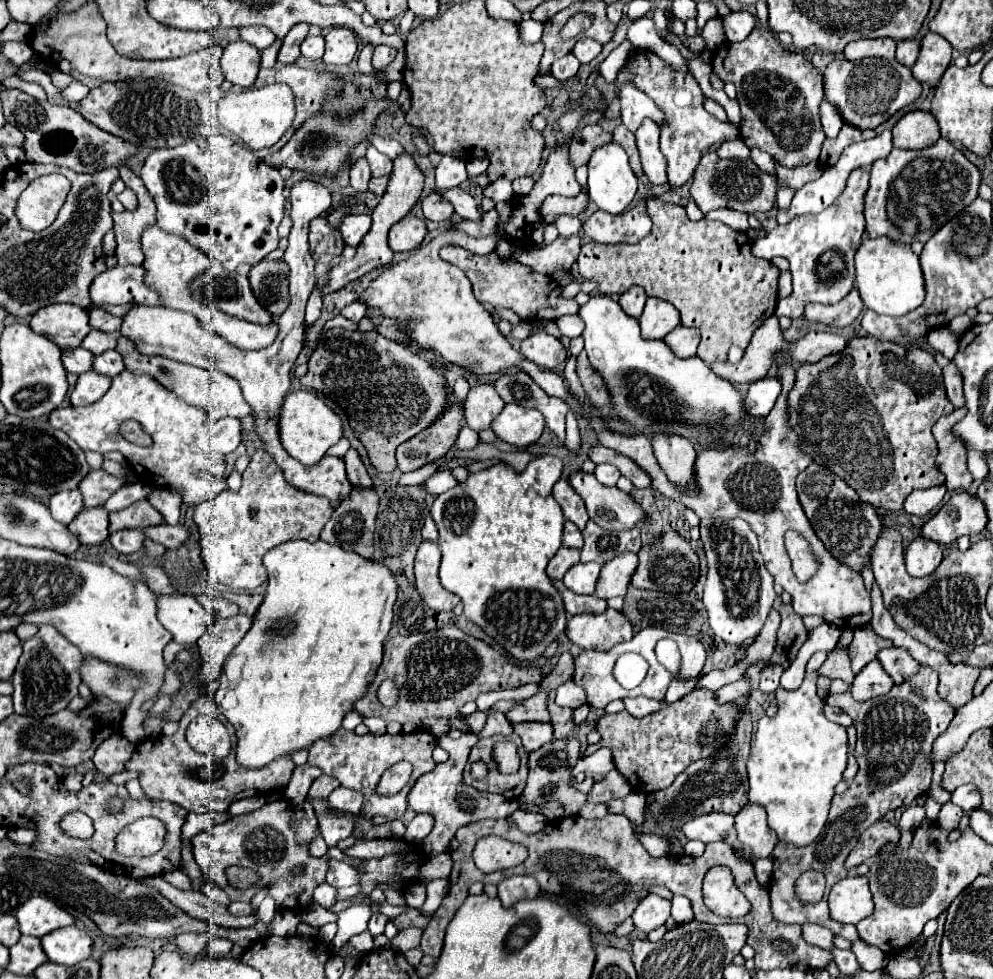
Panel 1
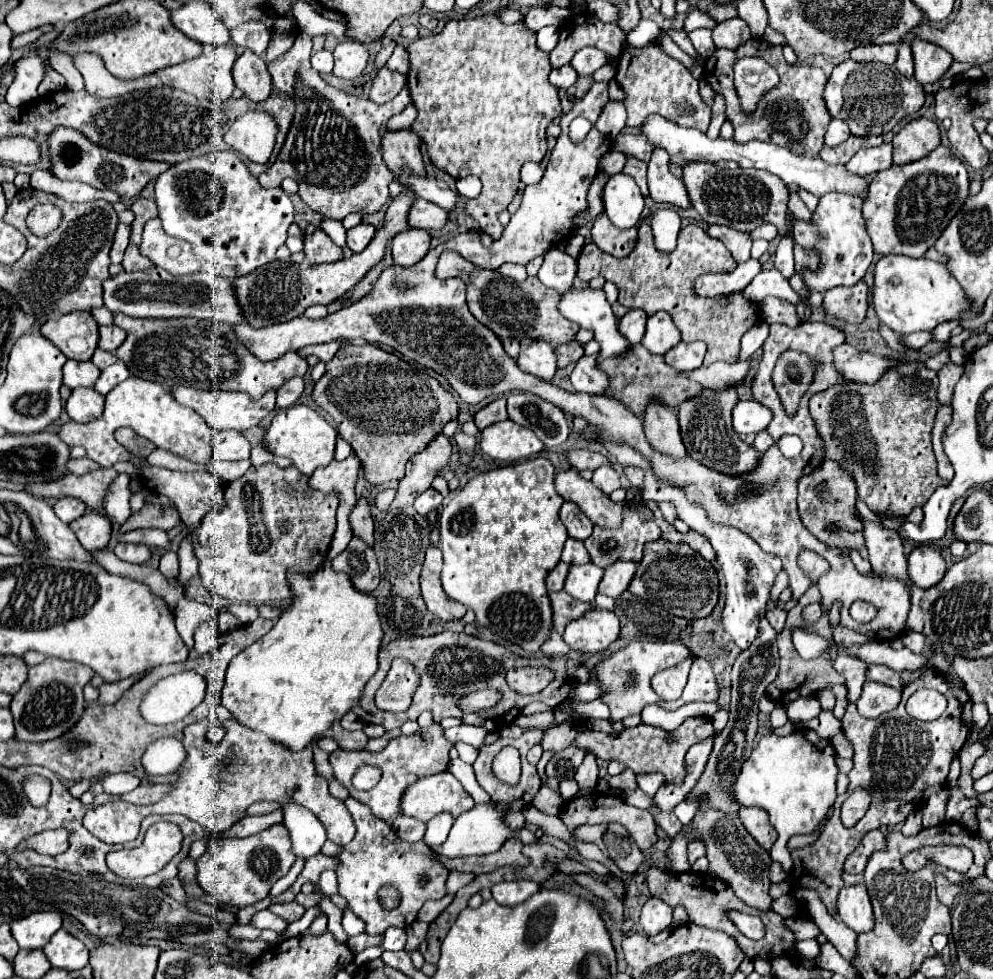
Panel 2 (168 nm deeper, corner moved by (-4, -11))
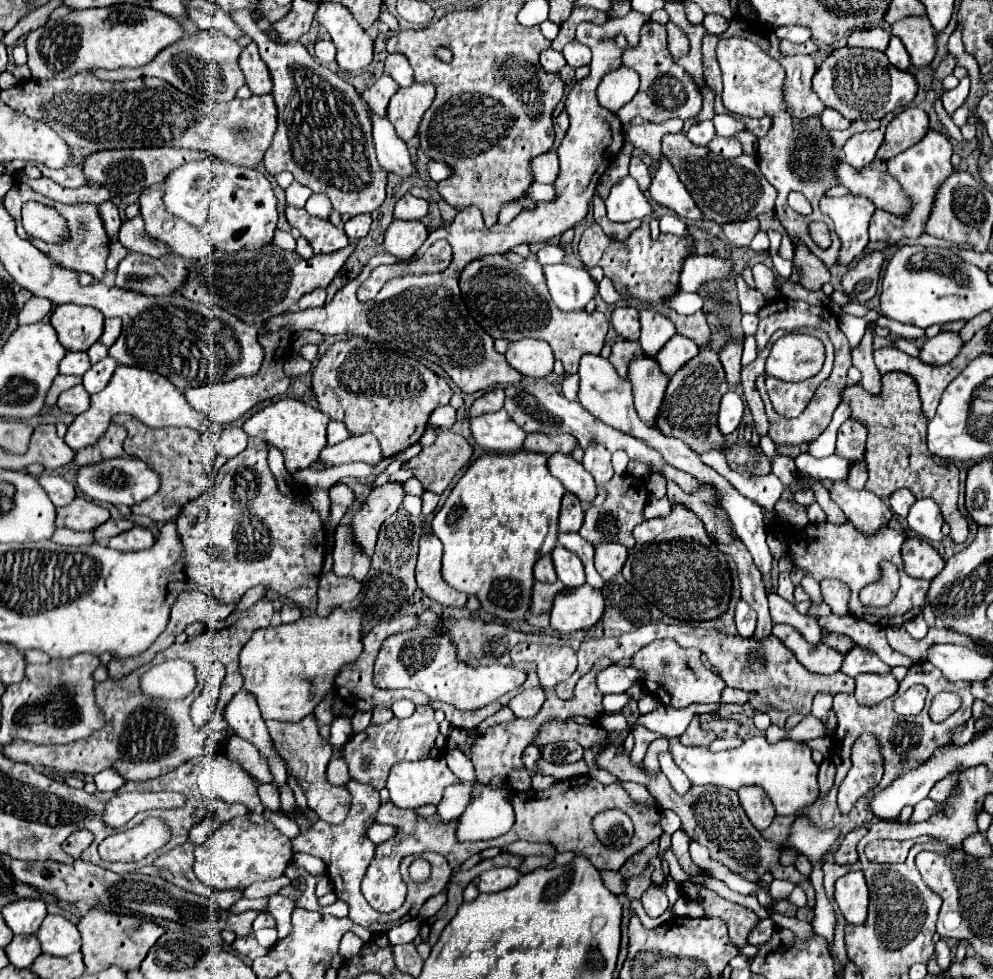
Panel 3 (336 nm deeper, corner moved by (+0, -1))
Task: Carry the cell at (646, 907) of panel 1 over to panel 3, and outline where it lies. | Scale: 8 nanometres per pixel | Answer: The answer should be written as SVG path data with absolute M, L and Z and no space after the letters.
M648 889L642 895L642 907L650 917L660 917L668 909L668 897L660 889Z

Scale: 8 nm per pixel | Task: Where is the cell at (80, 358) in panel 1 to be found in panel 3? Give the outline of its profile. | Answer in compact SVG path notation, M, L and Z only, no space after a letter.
M68 351L64 359L60 361L60 373L62 375L84 375L90 369L88 353L84 351Z

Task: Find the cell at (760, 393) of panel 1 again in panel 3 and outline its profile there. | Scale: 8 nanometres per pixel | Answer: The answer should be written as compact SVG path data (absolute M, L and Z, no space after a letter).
M728 391L722 397L720 411L718 411L718 427L724 435L730 435L738 429L744 415L744 401L736 391Z

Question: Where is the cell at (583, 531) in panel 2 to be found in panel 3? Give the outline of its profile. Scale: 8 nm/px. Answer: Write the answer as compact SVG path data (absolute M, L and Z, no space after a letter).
M564 493L562 509L560 509L560 533L578 531L584 525L582 521L584 521L582 503L572 493Z

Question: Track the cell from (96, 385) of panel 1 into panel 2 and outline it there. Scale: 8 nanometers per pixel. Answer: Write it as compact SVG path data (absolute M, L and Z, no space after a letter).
M74 389L66 401L66 413L76 423L90 423L102 415L104 397L94 389Z

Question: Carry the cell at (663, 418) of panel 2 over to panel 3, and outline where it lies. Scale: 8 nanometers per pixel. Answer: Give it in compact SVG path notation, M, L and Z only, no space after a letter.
M640 357L630 363L628 379L634 391L634 405L640 419L646 425L656 427L656 417L664 401L668 387L668 375L664 375L652 357Z

